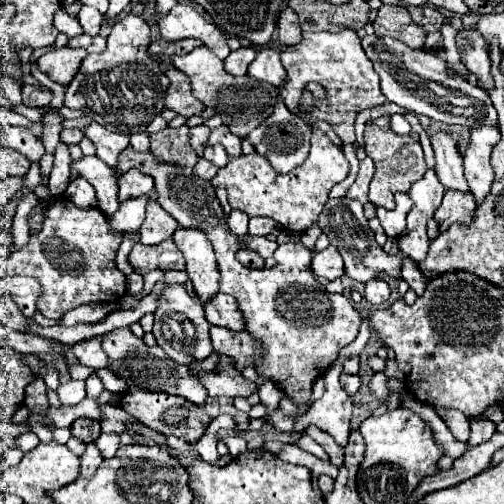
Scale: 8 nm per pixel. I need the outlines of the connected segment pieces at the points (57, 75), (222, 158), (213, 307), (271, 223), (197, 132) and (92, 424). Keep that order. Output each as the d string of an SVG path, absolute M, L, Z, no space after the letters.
M57 48L53 52L47 52L43 54L39 60L37 60L37 66L41 72L45 72L53 82L59 82L63 86L67 86L73 76L79 72L79 66L83 62L83 58L87 56L85 50L77 48Z
M215 144L215 146L207 146L205 148L205 154L203 158L211 160L213 164L217 164L219 168L223 168L227 162L229 162L229 154L225 152L225 148L221 148L221 144Z
M217 294L211 302L205 304L205 316L211 326L221 326L229 330L245 330L245 320L237 308L237 300L227 294Z
M251 218L251 234L253 236L269 236L279 234L281 226L271 218Z
M205 124L195 126L195 128L189 130L189 142L191 142L195 152L203 152L203 148L205 148L205 144L209 140L209 134L211 134L211 130Z
M79 418L79 420L75 420L73 426L71 426L71 434L73 434L77 440L81 440L83 444L89 444L89 442L95 442L95 440L99 438L101 426L99 426L99 422L95 422L95 420Z

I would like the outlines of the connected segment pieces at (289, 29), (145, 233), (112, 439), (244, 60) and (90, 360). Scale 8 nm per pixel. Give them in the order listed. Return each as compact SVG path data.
M290 7L279 14L277 28L279 29L278 40L281 44L298 44L302 39L298 16Z
M157 200L147 202L147 216L141 226L141 244L155 246L163 240L171 238L177 230L177 222L173 216L169 216Z
M101 434L101 438L95 442L103 458L113 458L119 448L119 436L117 434Z
M239 48L235 52L231 52L225 60L225 70L233 76L243 76L247 74L247 66L255 60L255 50L253 48Z
M101 336L99 338L91 338L91 340L83 340L79 344L75 344L73 354L77 356L77 360L89 368L107 368L109 366L109 358L105 354L105 350L101 348Z

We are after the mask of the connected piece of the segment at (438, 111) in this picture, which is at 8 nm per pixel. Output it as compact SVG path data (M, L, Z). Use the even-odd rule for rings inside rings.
M375 34L363 38L363 48L381 78L381 92L389 102L409 112L425 114L443 124L461 124L467 128L477 128L481 124L497 126L497 110L493 108L487 92L459 76L449 76L449 72L445 72L443 58L425 50L413 50L399 40L379 38ZM383 52L391 54L391 62L383 62Z

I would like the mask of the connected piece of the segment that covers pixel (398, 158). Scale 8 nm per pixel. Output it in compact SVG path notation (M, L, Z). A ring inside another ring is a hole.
M389 116L367 122L367 126L365 126L365 152L373 158L375 168L377 168L377 172L373 176L373 182L371 182L369 200L375 206L383 206L387 210L395 208L395 202L393 202L395 192L409 192L411 184L421 180L423 174L427 172L419 140L415 140L413 136L395 134L389 128Z

